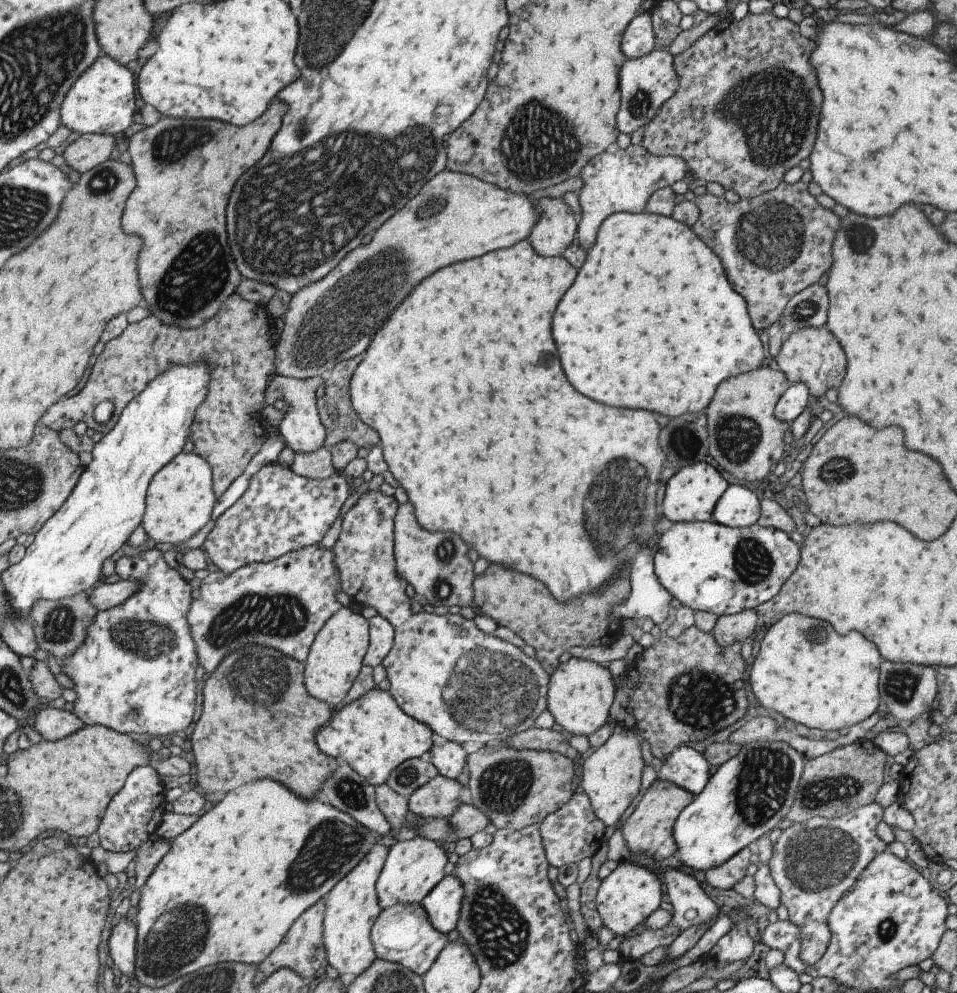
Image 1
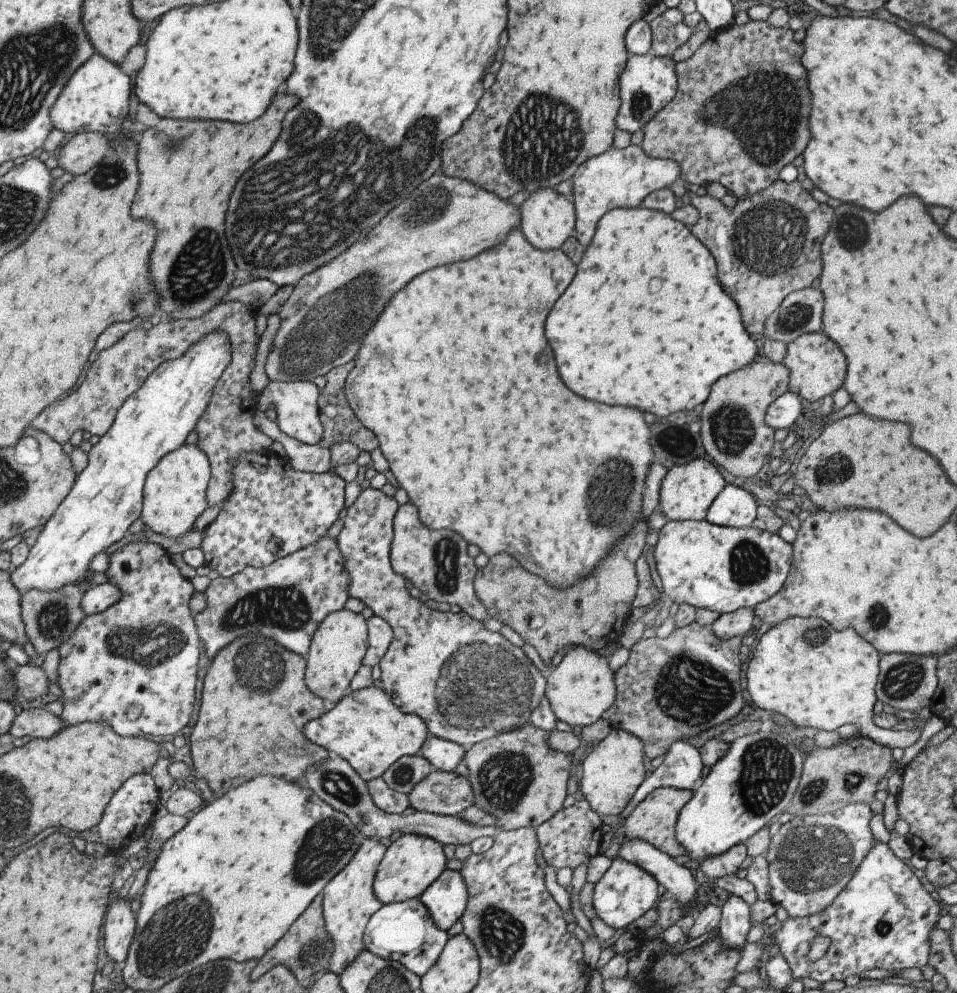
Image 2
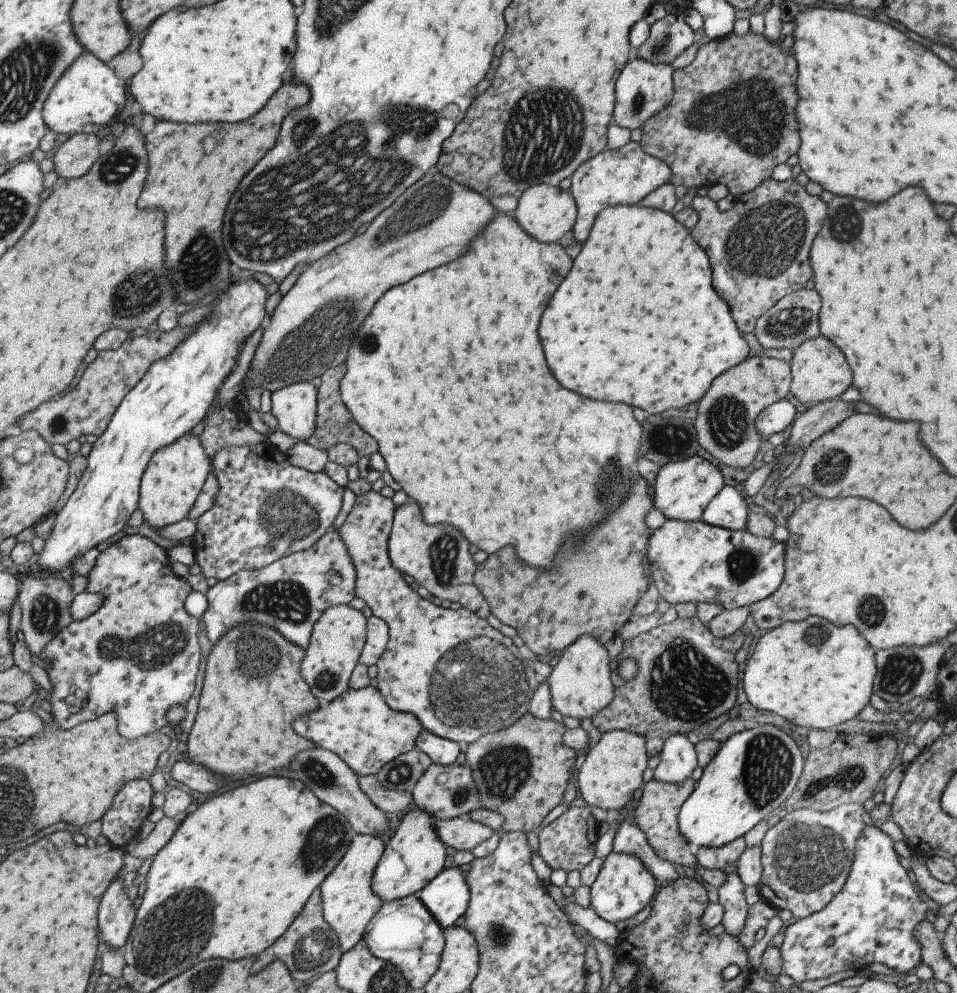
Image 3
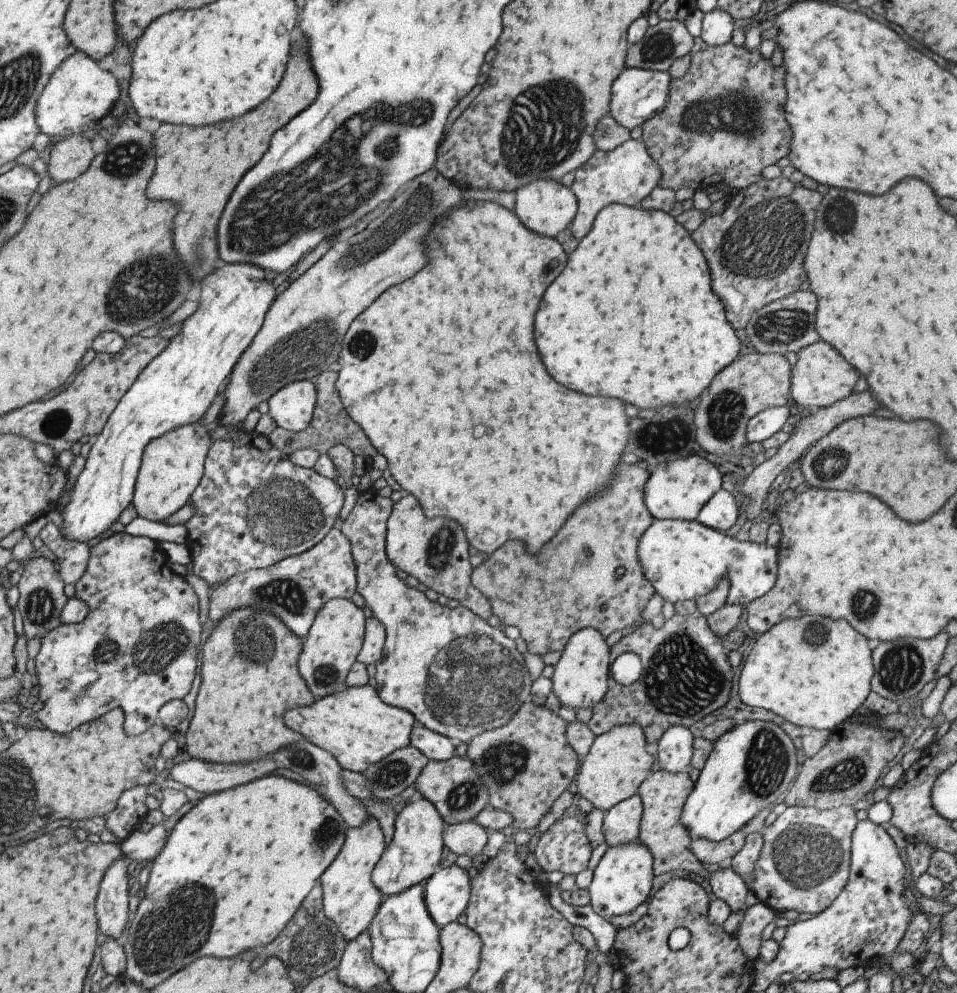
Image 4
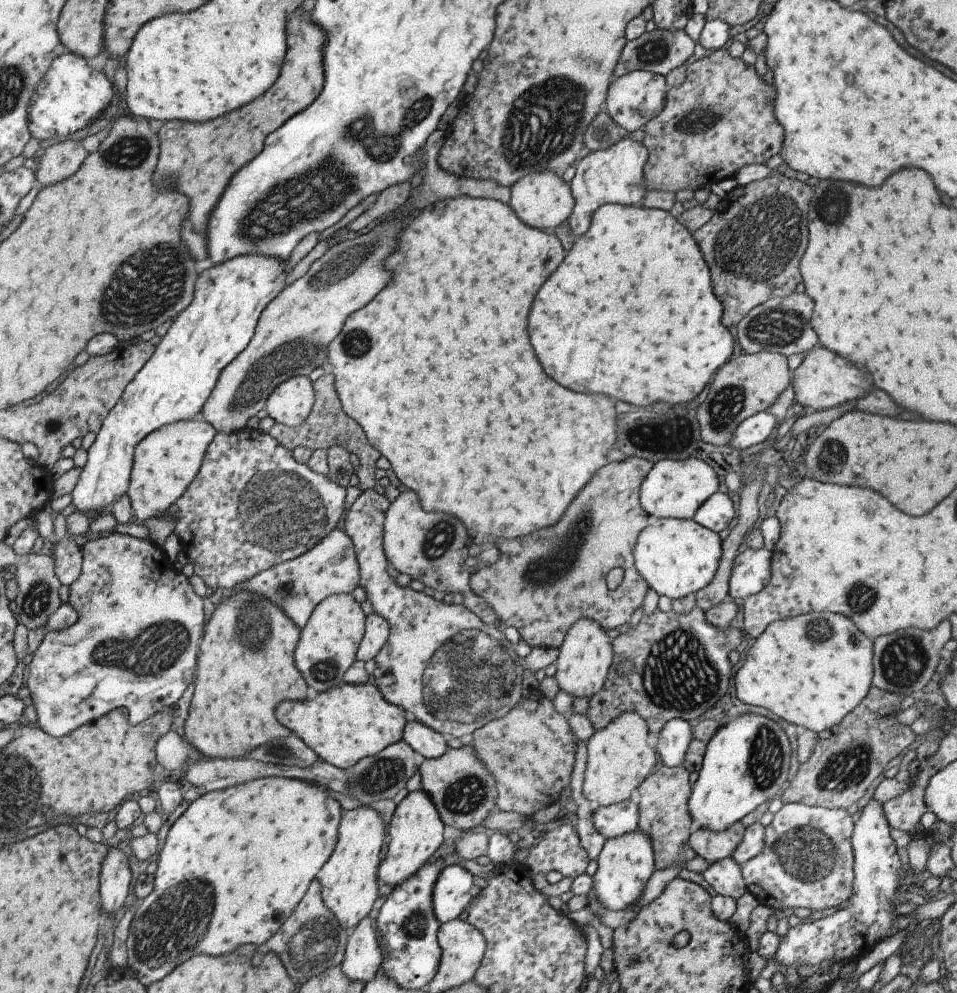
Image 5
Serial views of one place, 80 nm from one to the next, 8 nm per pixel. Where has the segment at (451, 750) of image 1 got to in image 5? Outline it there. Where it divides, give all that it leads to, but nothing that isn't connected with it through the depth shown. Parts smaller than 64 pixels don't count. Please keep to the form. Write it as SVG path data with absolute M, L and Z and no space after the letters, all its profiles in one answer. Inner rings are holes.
M412 718L403 726L401 740L424 759L439 758L449 747L445 738Z

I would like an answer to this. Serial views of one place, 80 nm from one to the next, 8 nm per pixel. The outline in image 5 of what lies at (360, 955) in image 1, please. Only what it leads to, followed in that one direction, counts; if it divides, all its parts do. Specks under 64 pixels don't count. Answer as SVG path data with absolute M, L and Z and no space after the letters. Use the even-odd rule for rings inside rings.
M369 807L343 811L337 828L337 844L327 862L317 872L316 880L321 886L321 901L331 912L343 930L350 931L367 914L373 914L383 891L375 878L379 865L379 852L383 846L386 826L381 816Z

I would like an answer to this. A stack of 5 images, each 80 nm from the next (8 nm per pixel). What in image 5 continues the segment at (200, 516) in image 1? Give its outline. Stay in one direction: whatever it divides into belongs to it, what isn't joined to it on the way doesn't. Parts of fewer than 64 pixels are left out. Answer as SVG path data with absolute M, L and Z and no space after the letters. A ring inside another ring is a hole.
M194 418L169 424L137 444L135 468L128 492L136 519L154 521L155 517L165 514L175 504L175 500L181 498L191 480L197 478L215 434L209 422L203 418Z

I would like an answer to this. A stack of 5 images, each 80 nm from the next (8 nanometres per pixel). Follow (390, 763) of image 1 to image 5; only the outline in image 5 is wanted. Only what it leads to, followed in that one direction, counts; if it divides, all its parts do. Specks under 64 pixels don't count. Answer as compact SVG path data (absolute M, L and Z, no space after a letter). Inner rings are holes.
M346 684L318 693L311 700L289 702L283 700L275 706L275 718L291 735L301 738L323 763L339 769L353 766L365 756L375 756L385 746L399 742L403 726L409 715L401 708L389 704L371 684Z

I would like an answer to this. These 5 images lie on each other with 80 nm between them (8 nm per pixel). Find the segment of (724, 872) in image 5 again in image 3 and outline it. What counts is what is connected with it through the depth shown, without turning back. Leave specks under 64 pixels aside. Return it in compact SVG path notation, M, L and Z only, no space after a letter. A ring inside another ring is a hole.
M736 872L726 874L723 882L717 887L718 903L723 907L722 921L724 932L738 938L744 927L748 904L744 899L744 884Z

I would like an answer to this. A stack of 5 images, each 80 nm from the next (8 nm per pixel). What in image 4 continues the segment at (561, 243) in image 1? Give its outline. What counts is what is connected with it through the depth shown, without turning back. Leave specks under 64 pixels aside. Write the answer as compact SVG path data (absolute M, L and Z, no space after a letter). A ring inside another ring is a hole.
M546 178L530 180L526 185L517 187L513 204L512 210L525 228L548 237L554 237L567 227L577 210L576 198L570 189L559 181Z

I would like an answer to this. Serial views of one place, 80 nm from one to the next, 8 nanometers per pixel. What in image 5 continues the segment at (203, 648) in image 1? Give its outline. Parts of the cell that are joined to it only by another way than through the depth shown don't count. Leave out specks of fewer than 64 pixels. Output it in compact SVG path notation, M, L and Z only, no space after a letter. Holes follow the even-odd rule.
M335 528L304 554L274 565L268 570L257 572L251 578L239 582L237 586L229 588L226 592L223 591L221 600L239 590L265 596L269 604L275 604L277 608L281 608L287 620L291 620L291 624L295 624L295 628L301 630L307 624L313 608L323 598L333 594L350 594L357 587L358 581L358 566L353 544L343 530Z

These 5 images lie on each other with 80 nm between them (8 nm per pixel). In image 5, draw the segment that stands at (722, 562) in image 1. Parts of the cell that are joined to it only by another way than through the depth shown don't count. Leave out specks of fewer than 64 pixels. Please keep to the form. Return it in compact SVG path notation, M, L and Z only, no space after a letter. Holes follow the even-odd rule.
M650 517L634 545L634 568L659 596L671 601L695 594L713 579L721 558L722 534L712 532L692 519ZM744 548L733 558L732 571L728 579L728 597L743 598L761 592L771 578L771 552L765 548Z

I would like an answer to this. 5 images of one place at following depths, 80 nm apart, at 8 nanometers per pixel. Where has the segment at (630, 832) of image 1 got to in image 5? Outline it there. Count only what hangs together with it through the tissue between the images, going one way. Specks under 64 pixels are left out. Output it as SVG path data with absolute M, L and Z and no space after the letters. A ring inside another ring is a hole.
M681 765L673 768L661 766L647 776L636 789L634 798L639 806L638 828L649 840L654 859L654 870L665 870L667 866L683 866L694 858L694 852L688 846L693 824L687 812L687 798L692 785L688 782L688 773Z

